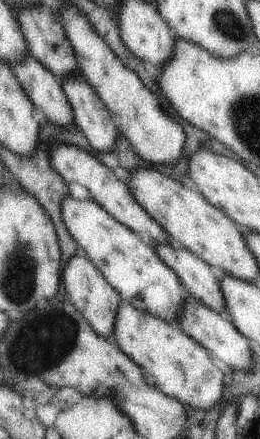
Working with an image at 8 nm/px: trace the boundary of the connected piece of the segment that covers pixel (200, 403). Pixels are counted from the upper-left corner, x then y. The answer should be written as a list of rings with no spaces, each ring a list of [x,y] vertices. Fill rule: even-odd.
[[[122,300],[117,309],[111,341],[114,341],[131,361],[140,366],[147,379],[165,395],[203,411],[221,405],[221,399],[225,396],[222,369],[213,365],[212,355],[207,349],[187,337],[176,322],[166,322],[161,317],[135,309],[133,305]]]

